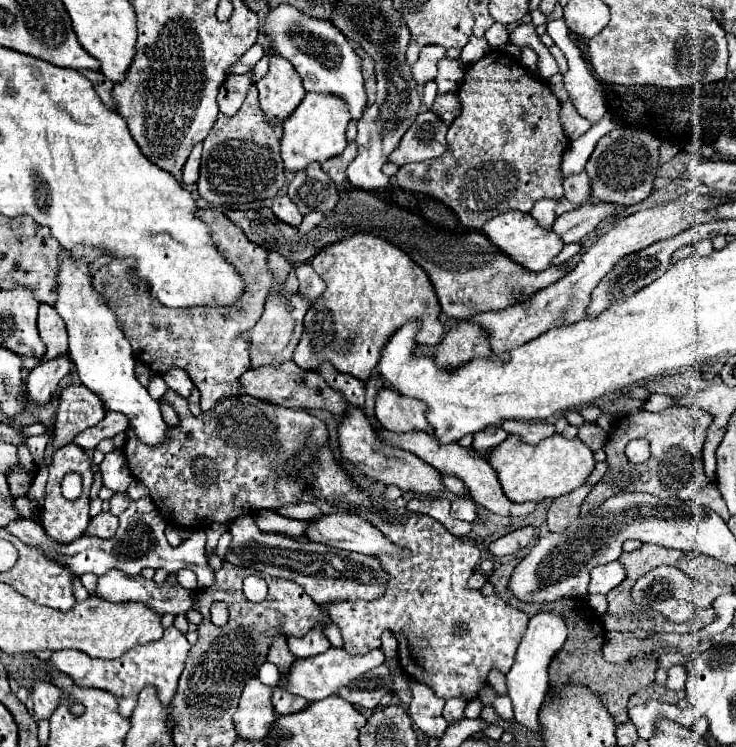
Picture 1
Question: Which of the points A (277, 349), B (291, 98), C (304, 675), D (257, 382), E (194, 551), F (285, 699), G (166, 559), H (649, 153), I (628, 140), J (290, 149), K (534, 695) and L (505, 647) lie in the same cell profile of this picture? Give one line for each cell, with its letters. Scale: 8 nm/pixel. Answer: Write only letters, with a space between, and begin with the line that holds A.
A
B
C
D
E G
F
H I
J
K
L

